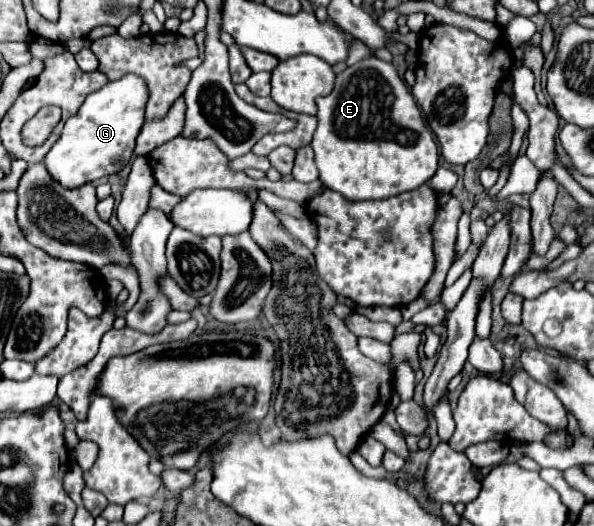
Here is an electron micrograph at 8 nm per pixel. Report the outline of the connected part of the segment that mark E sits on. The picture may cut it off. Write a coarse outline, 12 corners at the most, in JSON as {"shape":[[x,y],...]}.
{"shape":[[374,55],[316,99],[314,161],[348,201],[432,179],[438,145]]}

